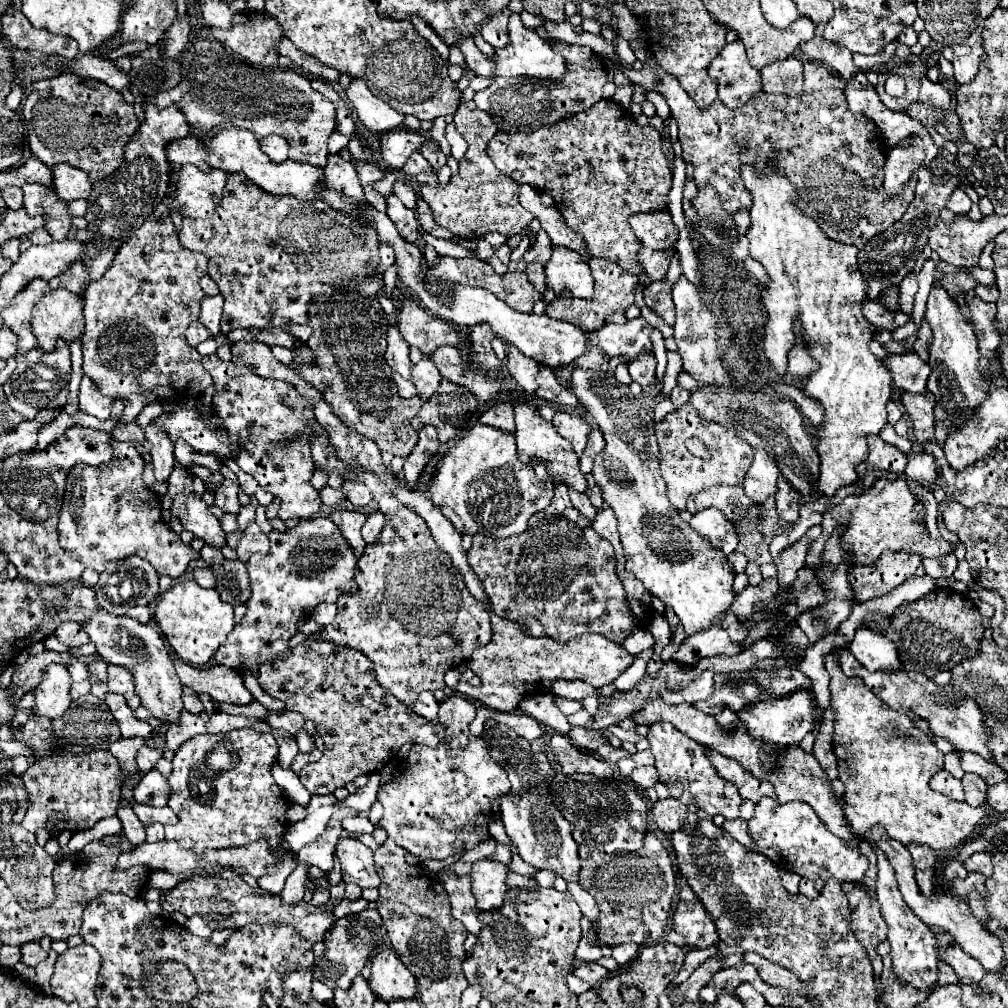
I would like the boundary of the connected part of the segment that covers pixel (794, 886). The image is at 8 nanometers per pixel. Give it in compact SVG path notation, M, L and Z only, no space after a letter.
M782 869L780 877L784 888L786 888L788 892L791 894L799 893L799 883L801 877L798 874L788 869Z

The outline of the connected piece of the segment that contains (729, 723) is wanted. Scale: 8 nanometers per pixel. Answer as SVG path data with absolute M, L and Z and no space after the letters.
M722 708L722 712L716 715L716 720L724 730L736 730L736 722L738 722L737 713L729 711L730 708Z

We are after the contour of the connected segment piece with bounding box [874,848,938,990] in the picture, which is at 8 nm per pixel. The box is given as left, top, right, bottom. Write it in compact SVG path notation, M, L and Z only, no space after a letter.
M874 848L876 856L878 856L878 882L876 882L876 898L882 904L882 918L888 926L888 942L890 942L890 956L892 956L892 964L894 964L894 972L898 982L902 984L912 984L916 990L930 990L938 984L938 956L936 956L936 936L934 932L908 908L908 904L904 904L894 872L888 864L888 860L884 858L884 854Z

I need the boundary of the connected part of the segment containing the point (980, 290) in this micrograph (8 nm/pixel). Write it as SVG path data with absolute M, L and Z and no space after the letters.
M978 282L978 286L976 286L976 296L982 298L984 302L996 302L996 298L998 298L998 288L996 288L996 284L986 286L986 284L980 284L980 282Z

